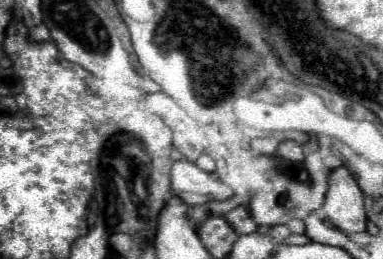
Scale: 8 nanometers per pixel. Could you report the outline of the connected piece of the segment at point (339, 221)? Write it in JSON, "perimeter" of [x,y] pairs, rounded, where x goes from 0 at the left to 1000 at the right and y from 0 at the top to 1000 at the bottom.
{"perimeter":[[[880,645],[859,668],[859,730],[838,799],[838,830],[896,900],[953,892],[958,838],[948,745],[906,645]]]}

